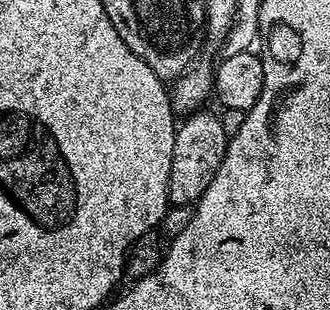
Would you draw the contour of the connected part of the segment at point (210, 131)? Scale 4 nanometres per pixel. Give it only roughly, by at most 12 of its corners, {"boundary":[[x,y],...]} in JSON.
{"boundary":[[216,113],[178,125],[168,201],[202,198],[229,139]]}

